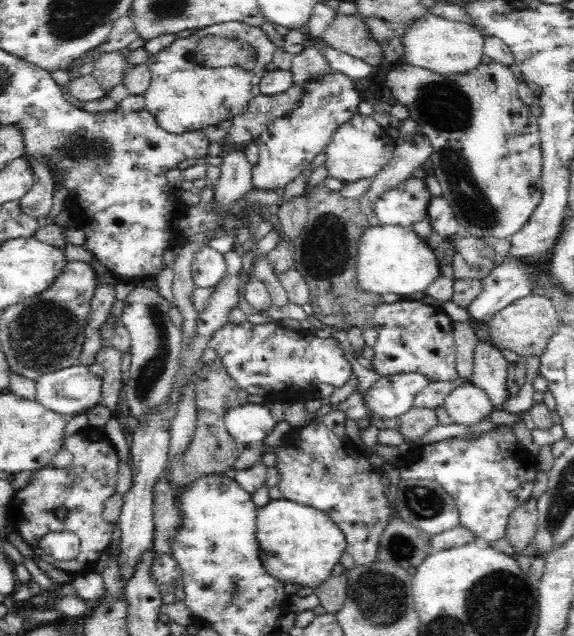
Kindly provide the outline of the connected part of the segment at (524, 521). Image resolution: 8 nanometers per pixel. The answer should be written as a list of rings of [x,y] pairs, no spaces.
[[[530,497],[510,513],[504,538],[508,539],[514,550],[520,552],[533,539],[538,519],[536,497]]]

